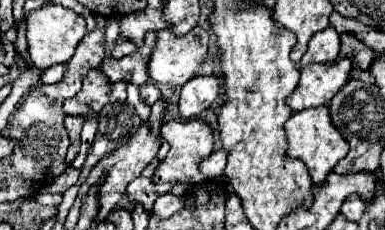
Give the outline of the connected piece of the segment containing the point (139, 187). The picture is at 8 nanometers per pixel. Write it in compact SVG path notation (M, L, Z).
M136 177L136 179L128 185L126 191L128 191L132 203L142 203L144 209L150 211L150 209L152 209L152 203L156 201L156 197L168 193L172 185L174 185L174 183L156 185L156 183L152 183L150 179L146 179L146 177Z

